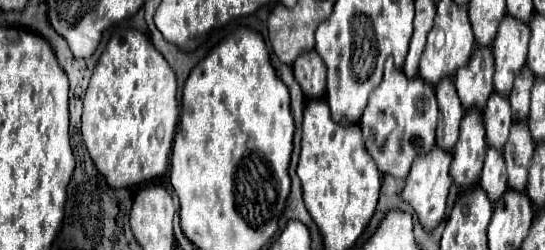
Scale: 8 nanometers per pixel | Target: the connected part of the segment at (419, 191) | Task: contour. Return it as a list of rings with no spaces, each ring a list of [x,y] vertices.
[[[433,146],[425,158],[417,158],[413,162],[409,176],[405,178],[405,186],[401,188],[399,196],[417,212],[419,222],[427,232],[433,232],[439,226],[439,222],[445,218],[447,194],[453,184],[449,176],[449,166],[451,166],[451,154],[441,150],[439,146]]]

